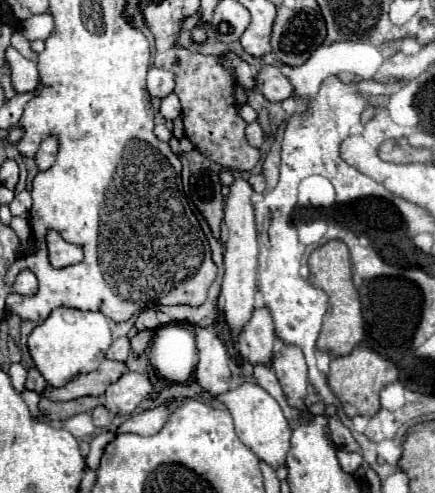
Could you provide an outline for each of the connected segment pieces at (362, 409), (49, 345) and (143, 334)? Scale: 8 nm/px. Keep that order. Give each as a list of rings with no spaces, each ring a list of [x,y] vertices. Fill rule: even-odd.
[[[356,347],[350,355],[342,355],[342,357],[334,357],[330,361],[330,371],[328,371],[328,385],[334,391],[334,395],[340,399],[344,411],[348,417],[354,415],[376,415],[380,409],[380,399],[378,393],[380,389],[384,389],[388,383],[400,381],[398,378],[398,369],[396,365],[378,355],[372,349],[366,347]]]
[[[60,307],[30,333],[28,351],[34,359],[34,367],[46,379],[46,383],[58,389],[82,373],[96,371],[100,361],[106,357],[110,343],[110,319],[106,319],[102,313]]]
[[[144,329],[144,331],[140,331],[136,337],[132,337],[132,341],[130,341],[132,351],[134,351],[134,353],[142,353],[142,351],[146,351],[150,339],[154,337],[154,333],[156,333],[156,329]]]

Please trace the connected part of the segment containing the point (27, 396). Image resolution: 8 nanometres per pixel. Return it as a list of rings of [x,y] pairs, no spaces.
[[[24,391],[24,403],[28,405],[28,409],[32,411],[34,417],[42,417],[40,409],[38,409],[38,401],[40,401],[40,395],[34,393],[34,391]]]

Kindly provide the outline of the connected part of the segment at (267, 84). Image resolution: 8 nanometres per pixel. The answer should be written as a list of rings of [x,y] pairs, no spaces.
[[[266,65],[266,67],[258,69],[254,89],[260,91],[264,95],[264,99],[268,99],[268,101],[284,101],[292,95],[290,81],[274,65]]]

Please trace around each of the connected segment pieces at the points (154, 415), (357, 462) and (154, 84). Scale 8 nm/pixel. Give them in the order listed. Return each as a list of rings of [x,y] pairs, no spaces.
[[[156,407],[142,411],[138,415],[132,415],[128,421],[124,421],[118,431],[120,433],[136,433],[136,435],[154,435],[158,433],[168,419],[168,409],[166,407]]]
[[[338,451],[338,461],[340,461],[340,467],[346,473],[356,473],[358,467],[362,465],[362,455],[360,453],[344,453],[344,451]]]
[[[150,67],[148,71],[148,93],[152,97],[166,97],[174,91],[176,85],[176,75],[172,71],[160,69],[160,67]]]

